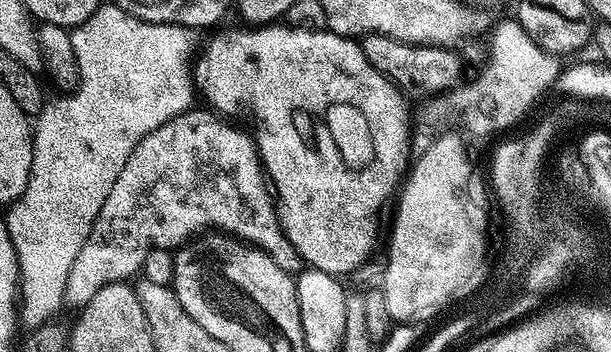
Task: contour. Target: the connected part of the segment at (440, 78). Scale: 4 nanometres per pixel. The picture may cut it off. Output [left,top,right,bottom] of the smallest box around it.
[361,34,463,98]

